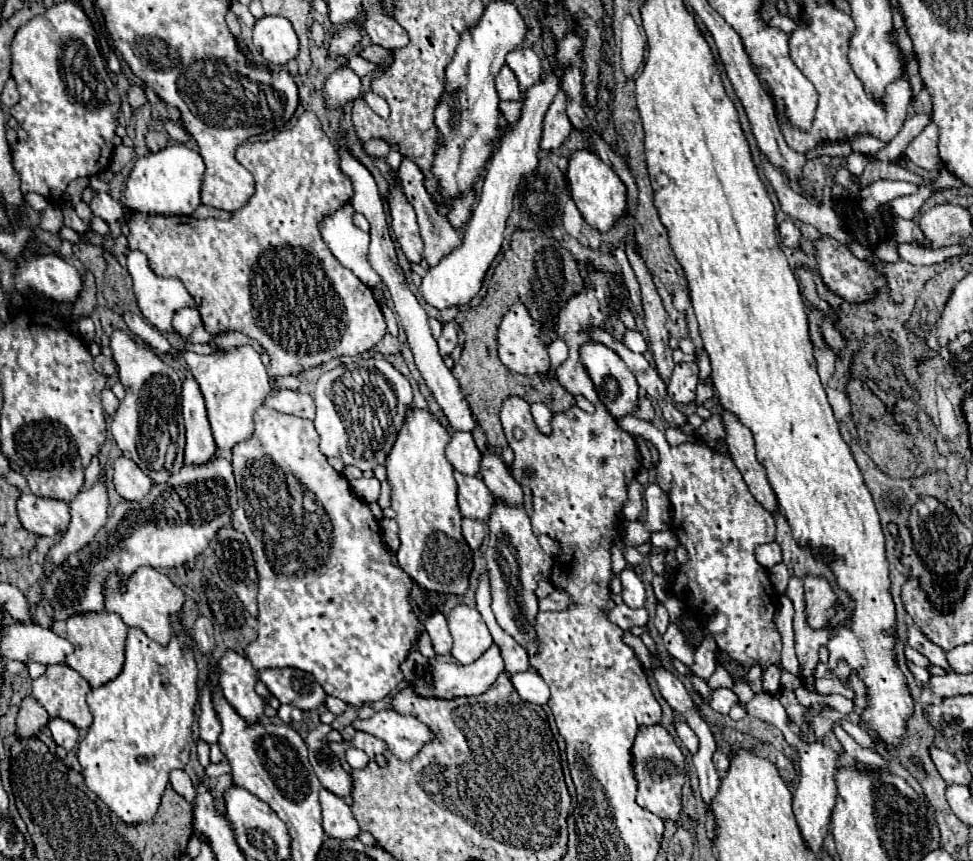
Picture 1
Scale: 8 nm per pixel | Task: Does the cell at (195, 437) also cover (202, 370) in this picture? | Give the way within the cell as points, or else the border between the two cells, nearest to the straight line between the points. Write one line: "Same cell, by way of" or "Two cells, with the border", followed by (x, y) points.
Two cells, with the border (188, 375), (193, 376), (202, 392), (208, 421), (210, 422), (217, 449)

